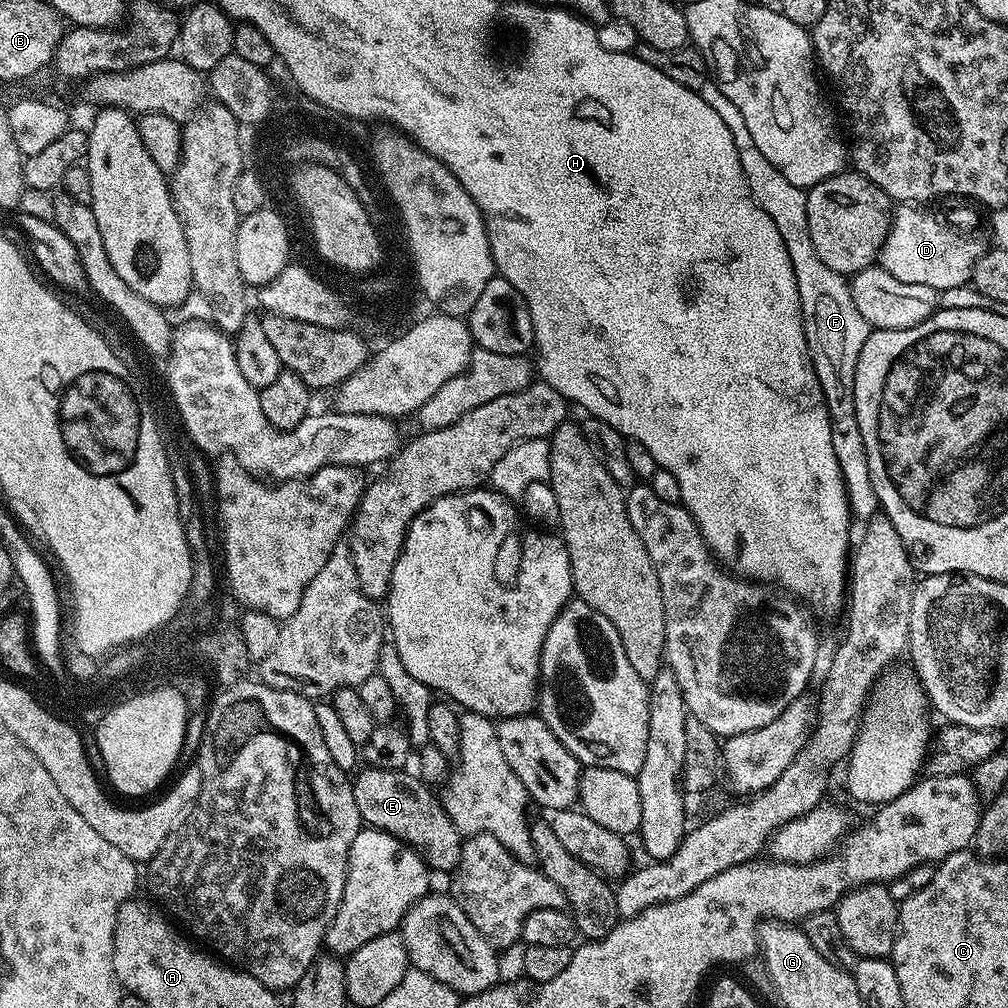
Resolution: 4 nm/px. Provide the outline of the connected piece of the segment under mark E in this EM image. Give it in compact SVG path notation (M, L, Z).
M364 766L352 780L354 806L358 806L360 819L367 827L389 832L403 844L409 844L433 873L448 874L458 866L464 840L450 814L446 814L441 797L432 792L435 791L419 775L408 770L378 770Z

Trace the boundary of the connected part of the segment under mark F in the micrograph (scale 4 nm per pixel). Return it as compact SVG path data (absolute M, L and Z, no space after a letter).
M709 82L701 86L698 95L703 98L706 106L710 106L710 110L714 114L718 114L718 118L722 122L726 122L728 135L734 138L736 158L742 162L744 183L752 191L755 207L759 208L761 213L768 217L771 224L776 227L776 232L782 234L785 253L792 263L794 286L800 292L802 334L808 343L810 367L815 370L816 382L822 386L824 391L826 415L832 419L830 422L832 456L838 458L840 479L848 495L848 506L851 515L855 519L857 516L860 522L867 522L868 519L877 513L880 503L874 494L874 482L870 482L870 462L866 462L866 446L862 442L862 430L858 430L858 414L854 406L854 390L852 387L854 386L856 359L866 342L870 326L866 322L866 318L862 318L862 314L858 314L858 306L854 306L851 283L841 273L830 270L830 266L826 266L826 262L822 262L822 258L818 258L818 254L810 242L810 230L808 229L808 219L806 218L807 191L794 186L794 182L789 182L785 176L778 174L778 170L774 170L774 166L770 166L770 162L766 162L766 158L762 158L762 153L759 152L758 146L754 146L754 138L750 138L750 130L746 130L746 122L742 122L742 113L738 111L738 106L734 106L734 102L730 102L730 98L726 98L726 94L722 94L722 90L715 82Z

